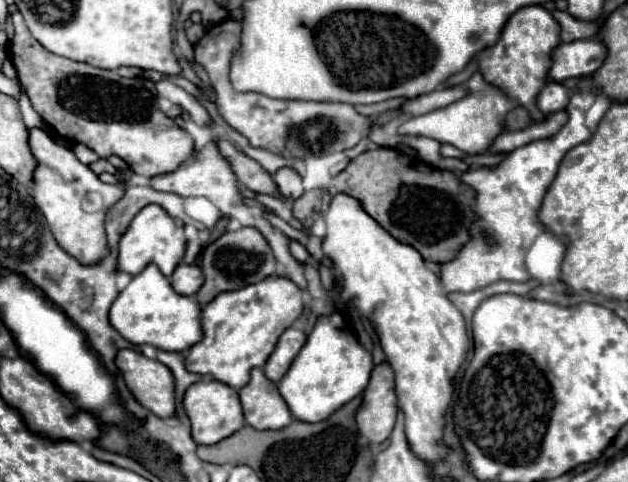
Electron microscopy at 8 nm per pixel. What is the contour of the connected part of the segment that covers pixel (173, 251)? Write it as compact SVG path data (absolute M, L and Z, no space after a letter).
M148 205L144 207L130 223L126 233L118 241L118 273L128 273L128 275L138 275L148 263L156 263L158 269L162 271L164 277L170 277L176 265L182 261L186 247L184 231L182 227L176 227L174 219L158 205Z

